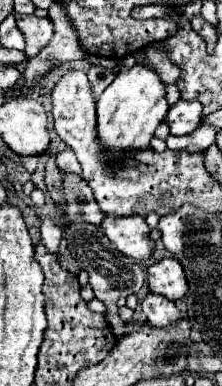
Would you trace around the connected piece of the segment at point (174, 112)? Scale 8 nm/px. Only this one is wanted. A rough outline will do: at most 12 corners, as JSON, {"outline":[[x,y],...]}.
{"outline":[[179,99],[165,119],[171,135],[201,125],[199,101]]}

